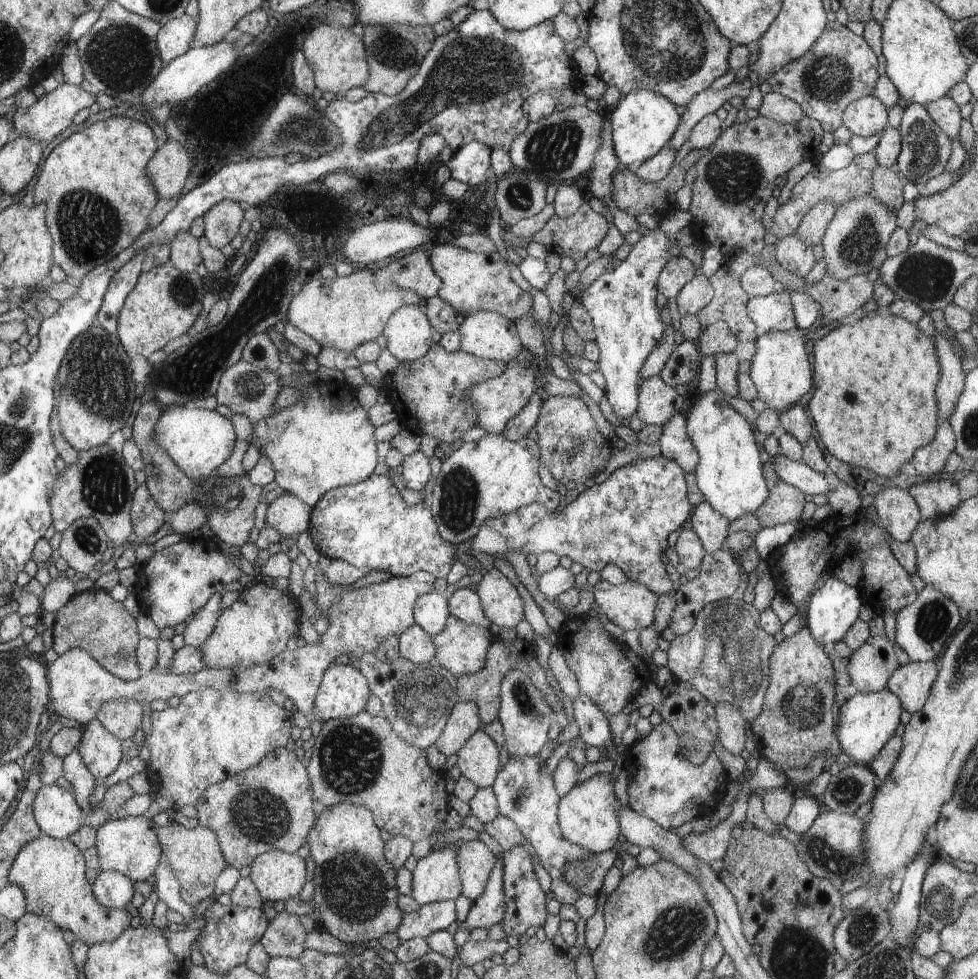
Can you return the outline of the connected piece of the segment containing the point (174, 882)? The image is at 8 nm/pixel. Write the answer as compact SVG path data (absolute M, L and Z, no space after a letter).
M162 852L162 862L158 862L157 872L154 876L156 876L155 892L158 894L159 900L164 901L168 905L168 909L181 914L184 922L196 920L194 907L182 901L180 884L168 866L165 852Z

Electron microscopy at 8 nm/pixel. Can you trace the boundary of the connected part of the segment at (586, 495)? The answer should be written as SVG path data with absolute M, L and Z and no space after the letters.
M661 455L660 458L640 460L616 470L608 476L608 480L580 492L578 498L560 512L550 512L542 504L534 502L529 506L522 506L513 513L503 513L498 518L490 518L472 539L472 548L473 552L488 554L493 558L512 550L523 551L527 556L538 556L549 551L560 558L568 556L574 563L580 563L584 569L599 573L607 565L614 564L629 580L648 586L654 594L675 596L674 584L670 582L662 562L662 552L666 548L670 532L678 531L680 526L687 525L693 510L685 472L673 459L666 459Z

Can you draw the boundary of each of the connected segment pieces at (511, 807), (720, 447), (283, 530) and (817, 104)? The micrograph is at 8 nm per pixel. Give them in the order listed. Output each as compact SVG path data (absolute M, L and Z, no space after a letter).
M538 756L528 758L510 758L508 764L498 774L497 782L491 787L497 794L499 815L512 820L520 828L528 844L534 846L534 852L540 863L552 878L552 888L560 904L574 905L581 894L569 882L566 882L564 869L568 862L582 860L589 852L578 844L570 843L560 828L560 801L556 783L546 762Z
M717 390L701 394L690 406L689 437L700 452L700 464L693 473L697 476L698 490L715 512L734 522L746 514L756 512L769 498L768 480L762 476L760 450L754 442L754 432L744 416L732 410Z
M289 493L280 495L267 507L266 526L276 528L283 538L297 538L307 533L312 525L310 506Z
M833 19L809 53L802 54L798 60L782 66L766 83L771 86L773 93L782 94L796 102L804 115L820 122L823 133L834 133L843 126L844 113L850 102L874 95L879 78L878 66L878 56L866 40L862 36L852 34L846 26Z

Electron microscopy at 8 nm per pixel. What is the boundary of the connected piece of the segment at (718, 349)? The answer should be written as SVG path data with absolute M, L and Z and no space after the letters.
M716 322L710 327L704 328L696 341L696 346L702 357L734 353L737 339L724 322Z

